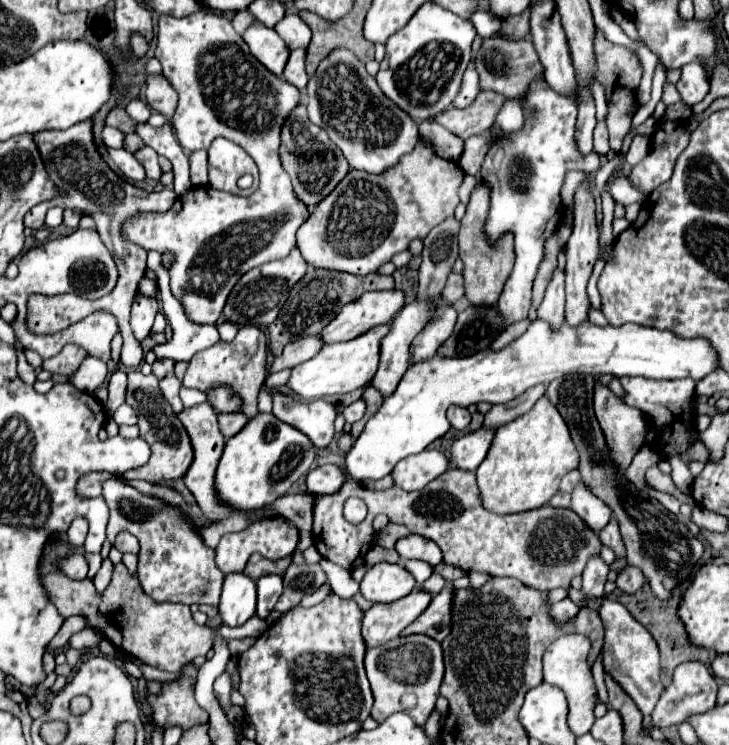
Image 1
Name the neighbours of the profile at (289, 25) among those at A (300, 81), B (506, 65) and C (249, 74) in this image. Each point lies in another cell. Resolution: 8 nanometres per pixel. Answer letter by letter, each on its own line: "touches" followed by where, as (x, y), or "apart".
A: touches (298, 47)
B: apart
C: apart

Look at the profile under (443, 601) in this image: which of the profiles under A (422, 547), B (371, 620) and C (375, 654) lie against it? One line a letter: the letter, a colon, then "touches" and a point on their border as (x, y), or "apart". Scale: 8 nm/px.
A: apart
B: touches (417, 617)
C: touches (422, 634)

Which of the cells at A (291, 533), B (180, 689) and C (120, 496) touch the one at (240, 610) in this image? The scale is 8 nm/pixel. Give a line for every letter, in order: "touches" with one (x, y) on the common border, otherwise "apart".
A: touches (234, 571)
B: apart
C: touches (221, 591)

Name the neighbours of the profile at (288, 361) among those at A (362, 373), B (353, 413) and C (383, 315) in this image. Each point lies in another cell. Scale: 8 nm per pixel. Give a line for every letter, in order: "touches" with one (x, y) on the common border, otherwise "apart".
A: touches (308, 359)
B: apart
C: touches (321, 339)

